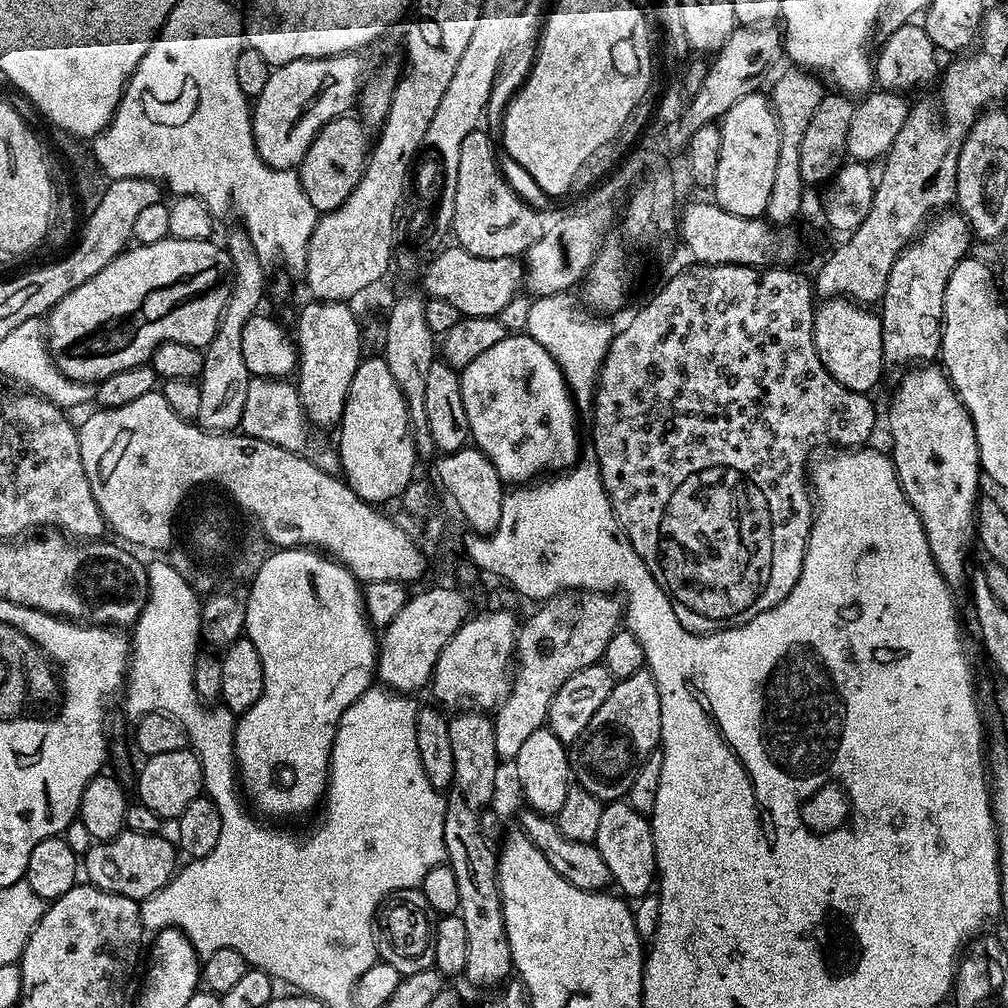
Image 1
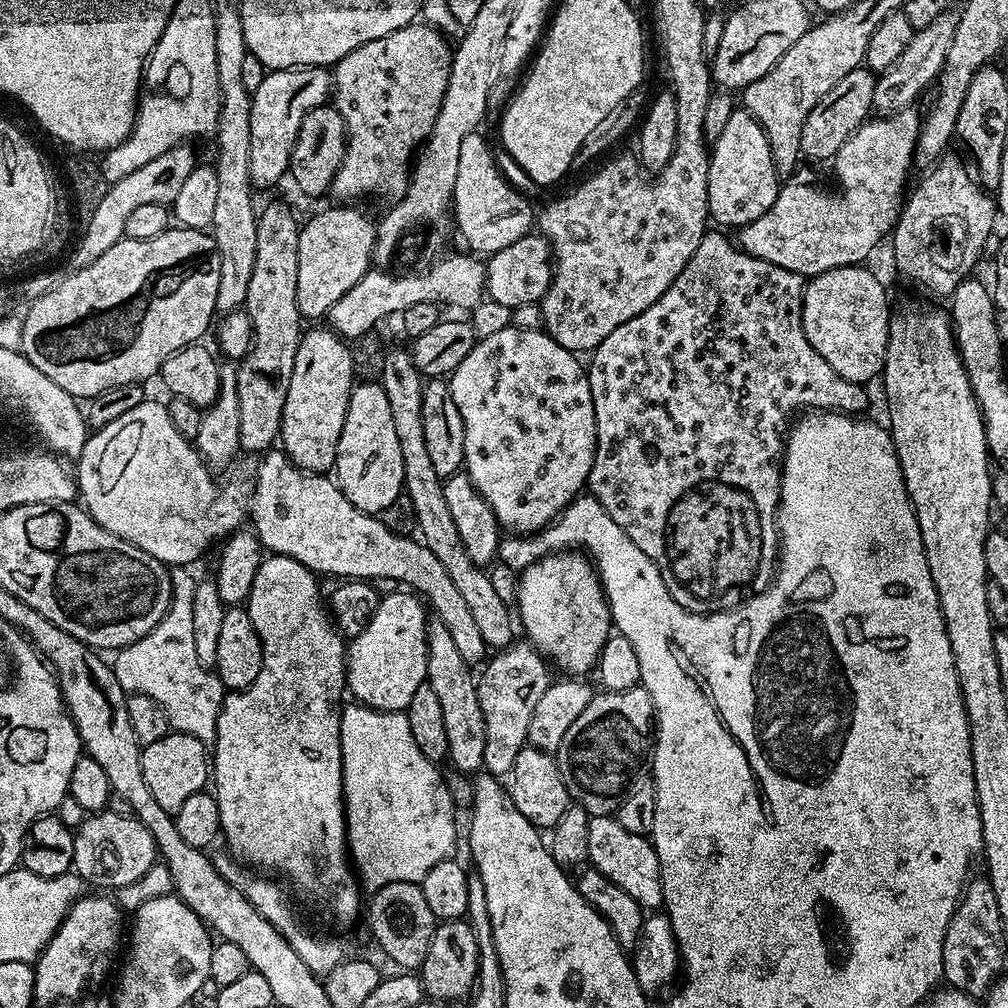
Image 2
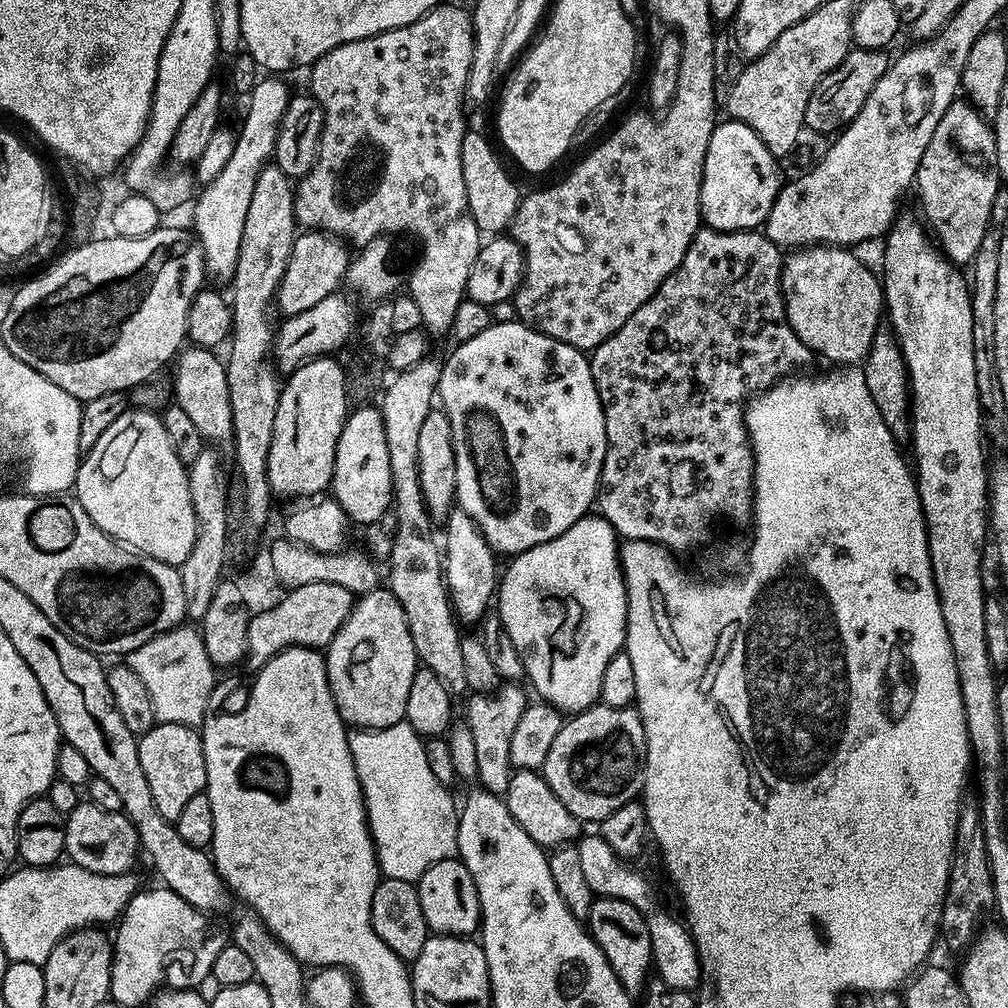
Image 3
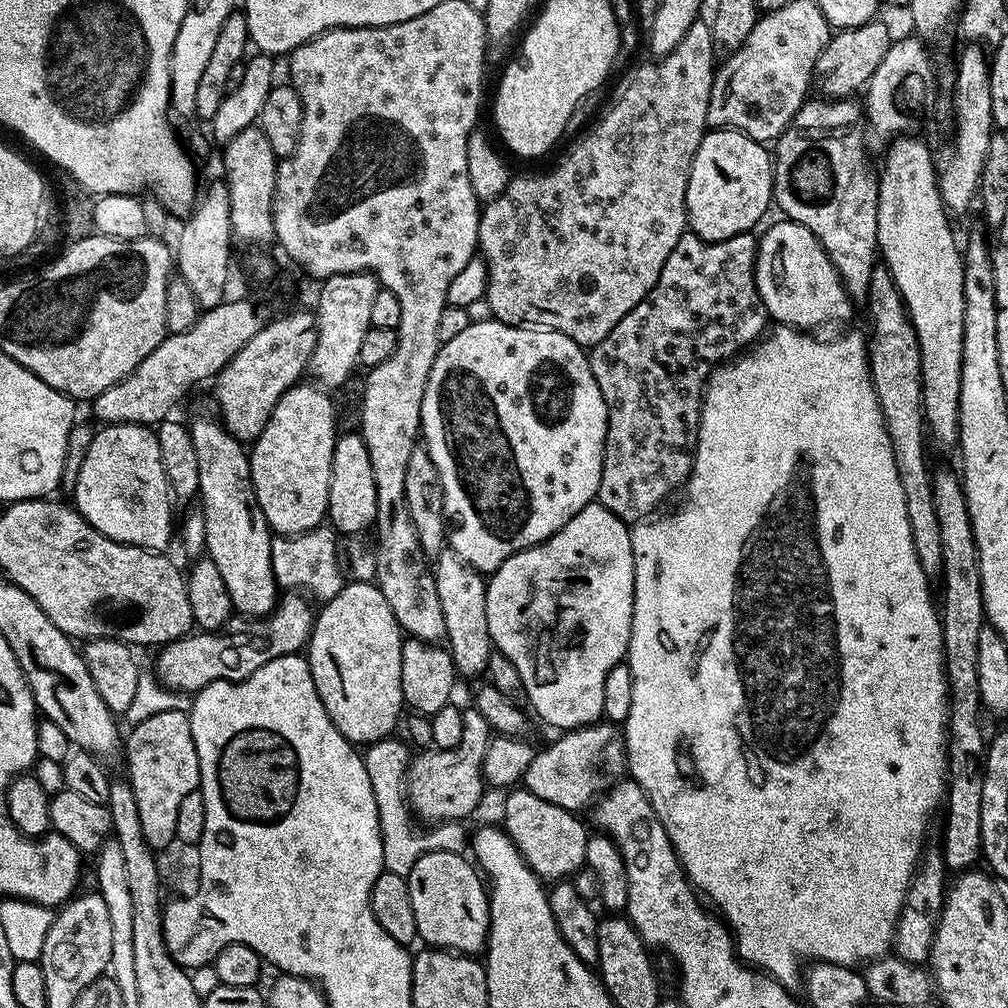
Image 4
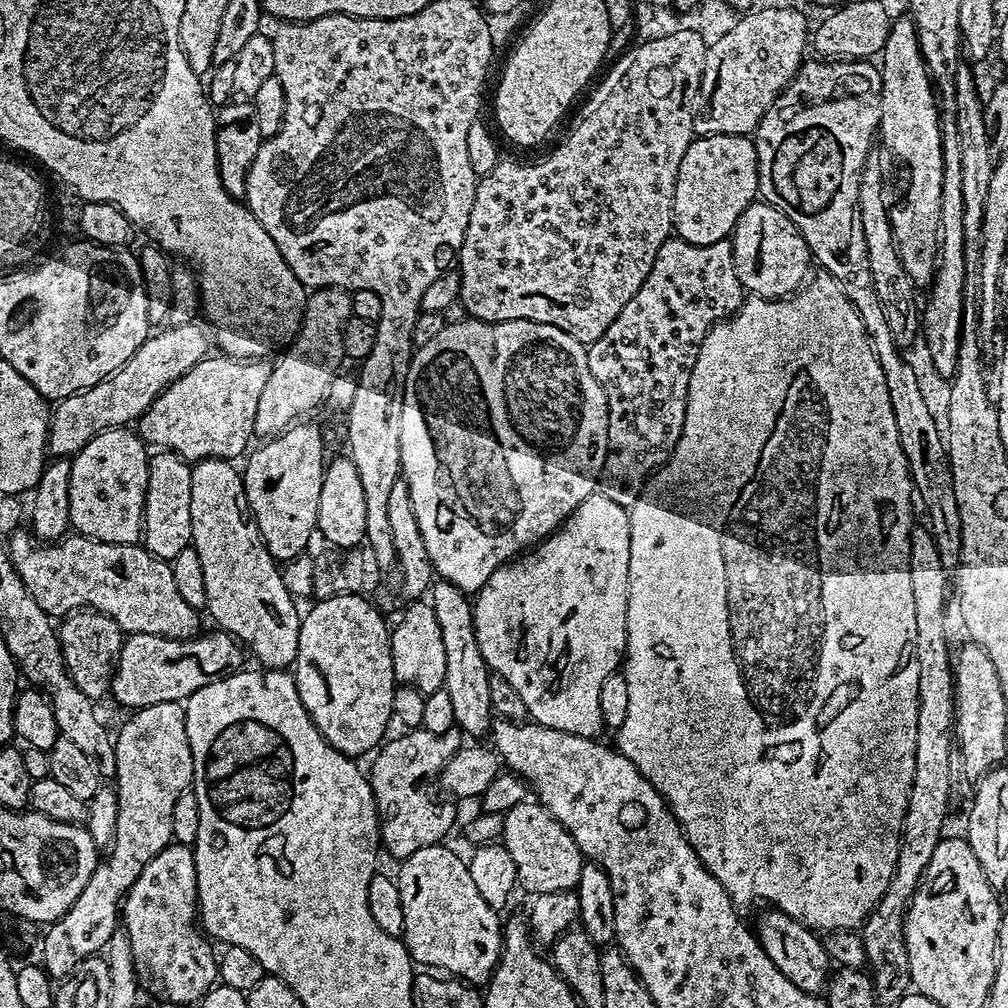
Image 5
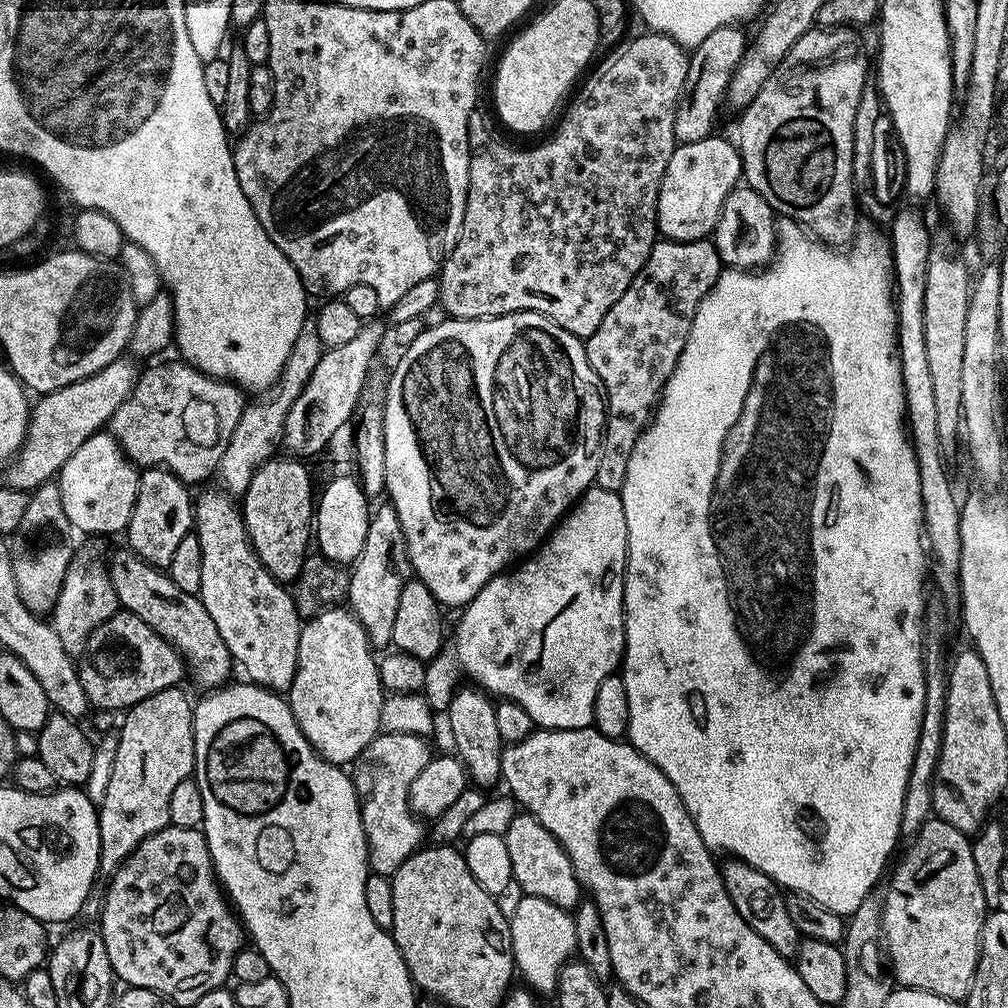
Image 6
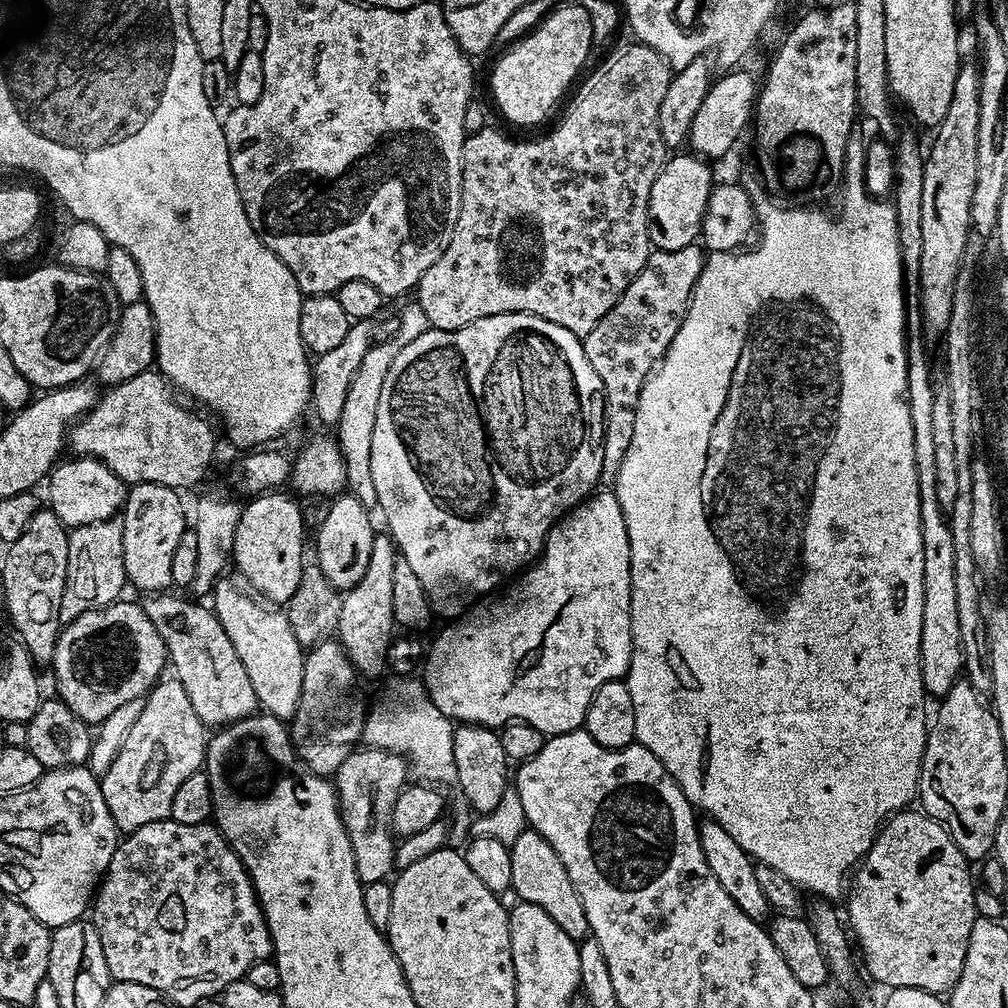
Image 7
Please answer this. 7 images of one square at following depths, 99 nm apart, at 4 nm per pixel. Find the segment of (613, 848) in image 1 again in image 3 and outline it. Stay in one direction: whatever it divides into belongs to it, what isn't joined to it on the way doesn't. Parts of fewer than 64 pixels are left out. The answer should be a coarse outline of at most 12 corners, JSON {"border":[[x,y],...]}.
{"border":[[598,834],[576,849],[593,897],[622,898],[646,918],[652,966],[673,993],[695,993],[692,933],[651,882]]}

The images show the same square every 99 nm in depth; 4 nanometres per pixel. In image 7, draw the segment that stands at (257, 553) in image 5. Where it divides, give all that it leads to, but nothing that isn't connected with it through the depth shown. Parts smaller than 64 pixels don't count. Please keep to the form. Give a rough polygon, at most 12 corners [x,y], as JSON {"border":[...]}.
{"border":[[220,578],[210,604],[257,705],[288,722],[306,652],[287,611]]}

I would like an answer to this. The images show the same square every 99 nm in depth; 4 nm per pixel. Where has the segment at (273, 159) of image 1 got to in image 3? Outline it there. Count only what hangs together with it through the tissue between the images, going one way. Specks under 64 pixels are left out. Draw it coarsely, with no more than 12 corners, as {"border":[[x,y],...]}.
{"border":[[257,79],[222,174],[192,212],[205,271],[236,273],[254,182],[290,91]]}

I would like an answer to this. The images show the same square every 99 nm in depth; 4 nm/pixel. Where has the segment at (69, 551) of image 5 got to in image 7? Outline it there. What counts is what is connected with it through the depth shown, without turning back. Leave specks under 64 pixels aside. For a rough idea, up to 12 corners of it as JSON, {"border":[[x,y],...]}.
{"border":[[165,590],[142,607],[206,726],[253,715],[215,611]]}

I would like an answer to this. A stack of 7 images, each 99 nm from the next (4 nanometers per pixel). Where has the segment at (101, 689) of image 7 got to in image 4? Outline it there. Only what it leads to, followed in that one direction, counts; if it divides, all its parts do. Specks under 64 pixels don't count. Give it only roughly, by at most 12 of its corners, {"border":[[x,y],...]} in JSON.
{"border":[[307,595],[169,639],[154,675],[177,694],[250,678],[312,637]]}

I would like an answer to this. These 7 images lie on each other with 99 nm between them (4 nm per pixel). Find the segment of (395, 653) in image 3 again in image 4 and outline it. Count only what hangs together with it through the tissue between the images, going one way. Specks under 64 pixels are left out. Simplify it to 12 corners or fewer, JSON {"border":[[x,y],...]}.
{"border":[[352,580],[314,616],[306,659],[357,746],[389,739],[405,637]]}

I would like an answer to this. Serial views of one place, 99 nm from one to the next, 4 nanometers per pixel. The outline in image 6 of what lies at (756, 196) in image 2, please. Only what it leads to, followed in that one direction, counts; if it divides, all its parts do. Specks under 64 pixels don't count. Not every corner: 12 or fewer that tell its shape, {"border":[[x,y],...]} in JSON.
{"border":[[680,144],[658,190],[665,241],[711,237],[741,183],[737,145]]}

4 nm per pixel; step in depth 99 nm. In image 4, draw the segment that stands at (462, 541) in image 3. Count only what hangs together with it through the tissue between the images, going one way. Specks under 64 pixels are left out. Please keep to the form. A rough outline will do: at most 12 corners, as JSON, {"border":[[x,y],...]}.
{"border":[[435,557],[444,640],[457,673],[483,677],[494,651],[485,577]]}

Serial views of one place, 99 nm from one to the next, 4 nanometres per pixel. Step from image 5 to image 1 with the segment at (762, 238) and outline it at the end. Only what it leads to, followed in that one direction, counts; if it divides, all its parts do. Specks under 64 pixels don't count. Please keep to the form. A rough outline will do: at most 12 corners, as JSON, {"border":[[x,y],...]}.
{"border":[[847,298],[815,309],[826,370],[855,392],[886,372],[881,317]]}

